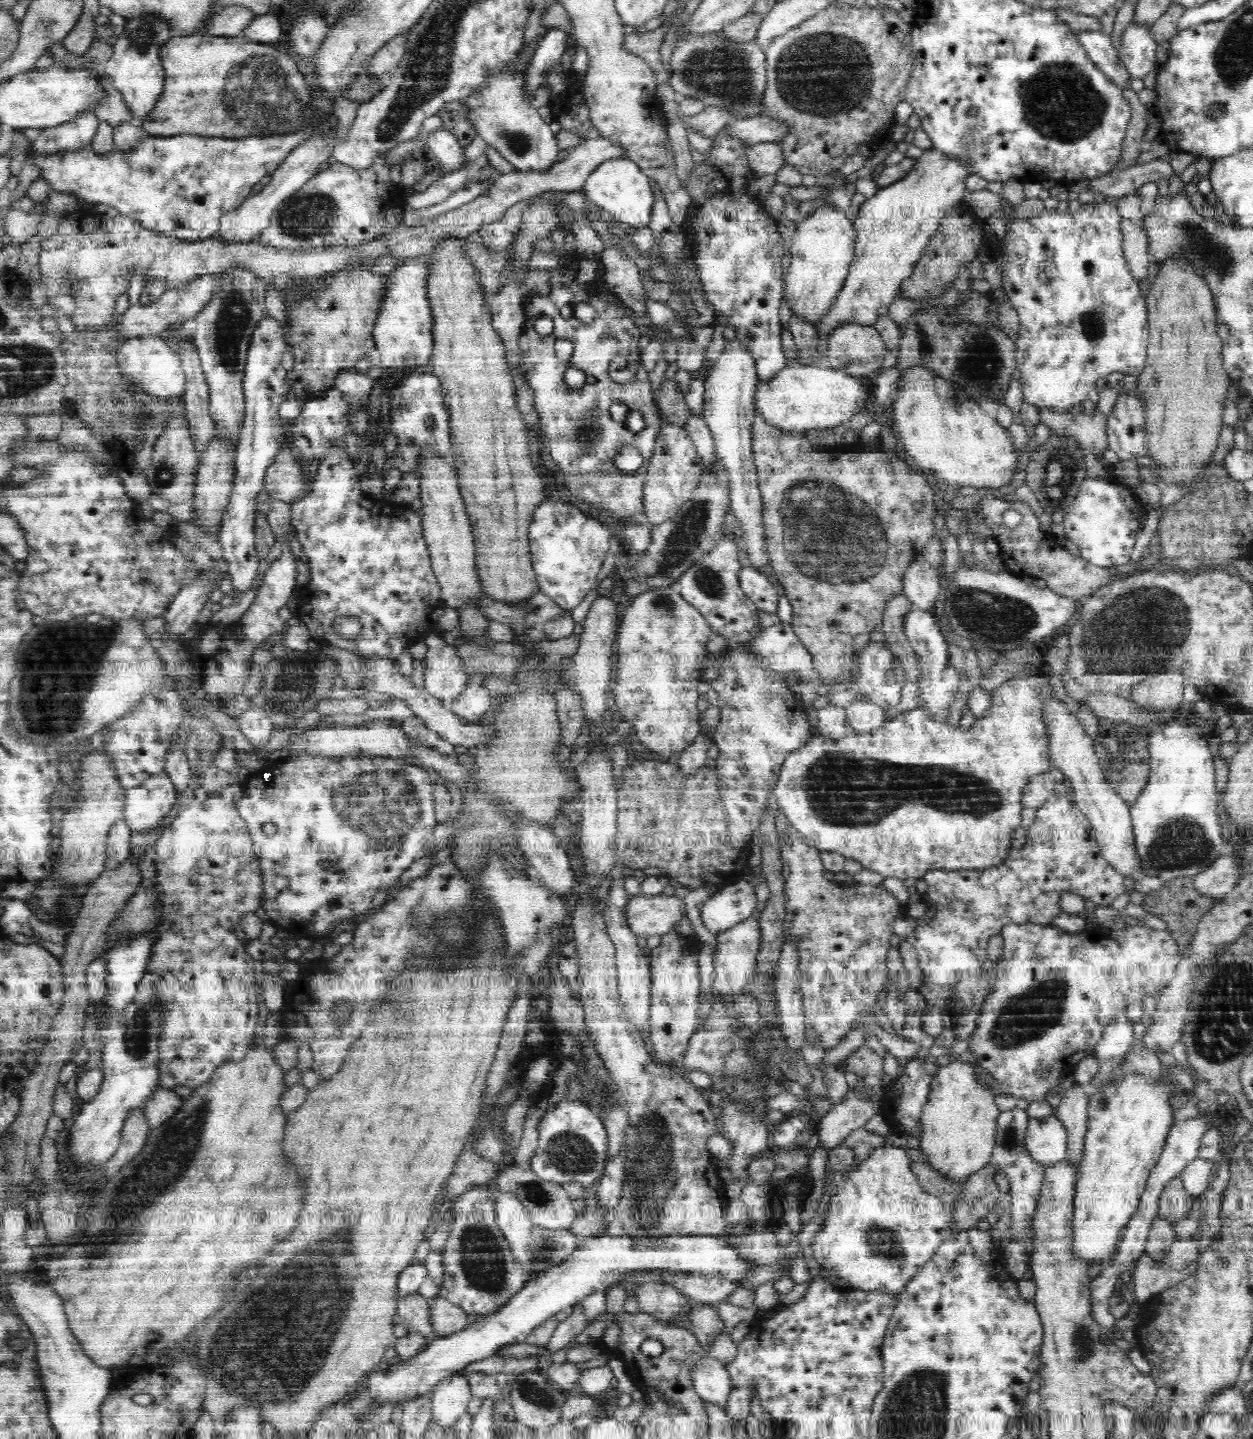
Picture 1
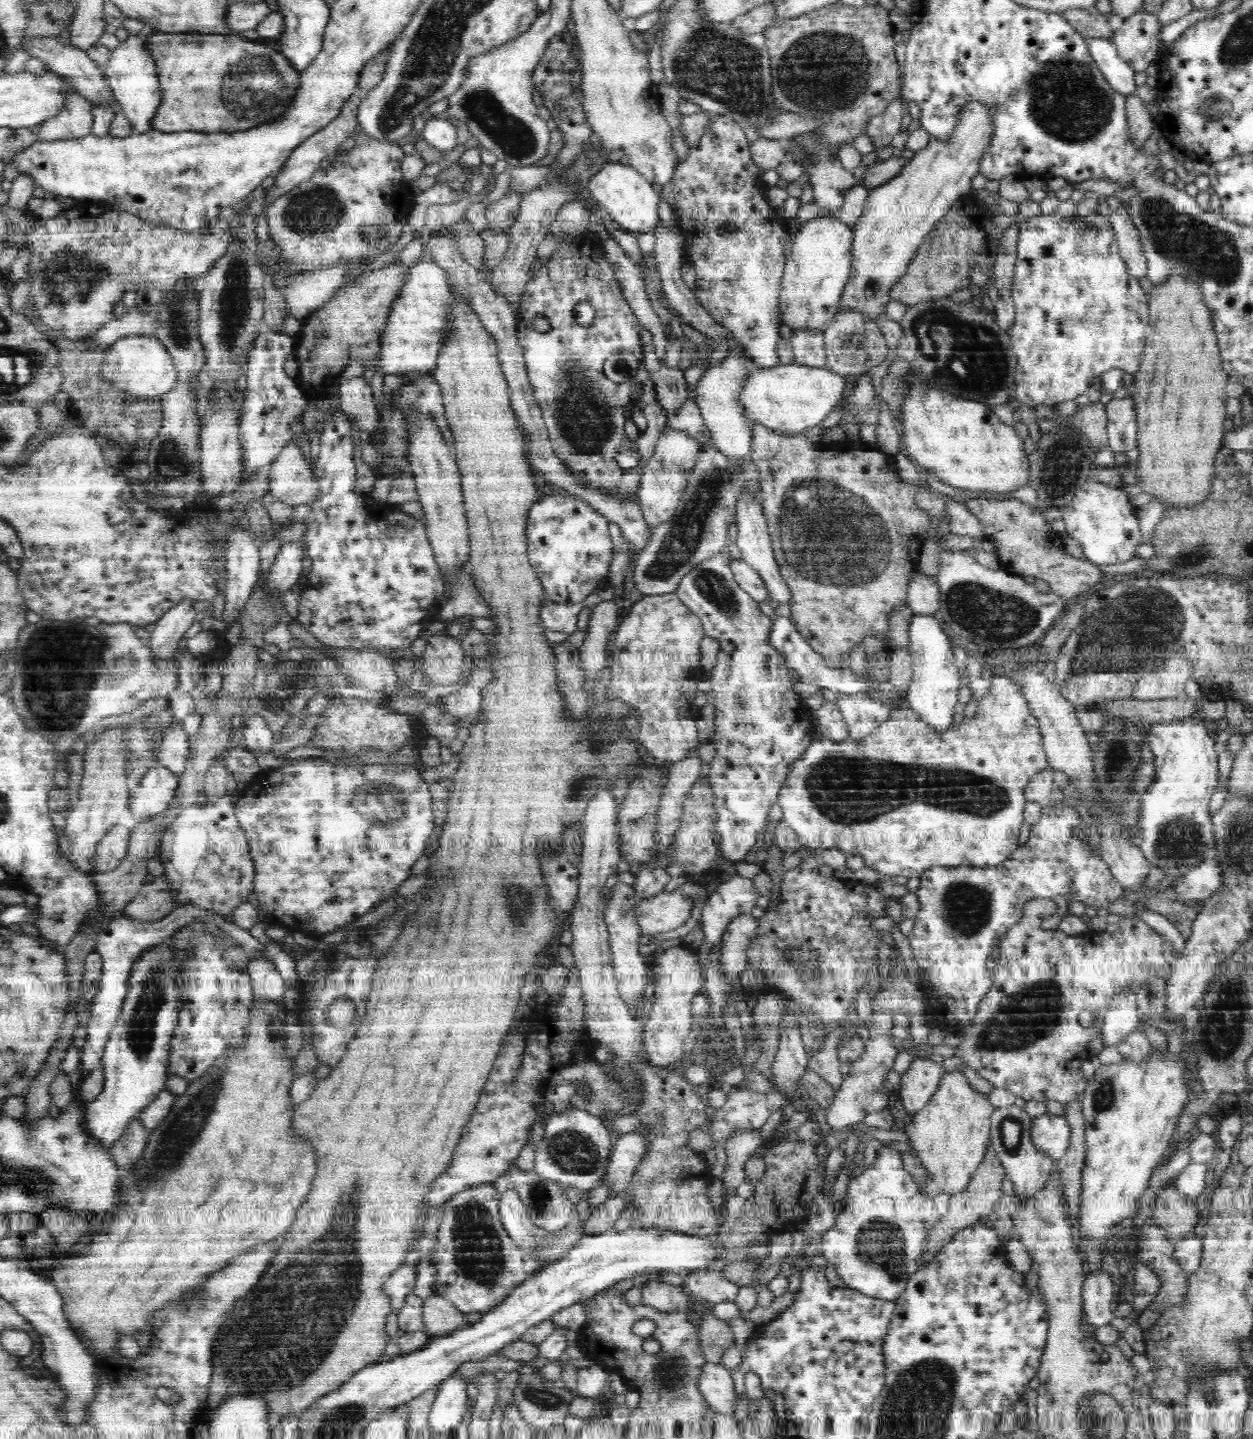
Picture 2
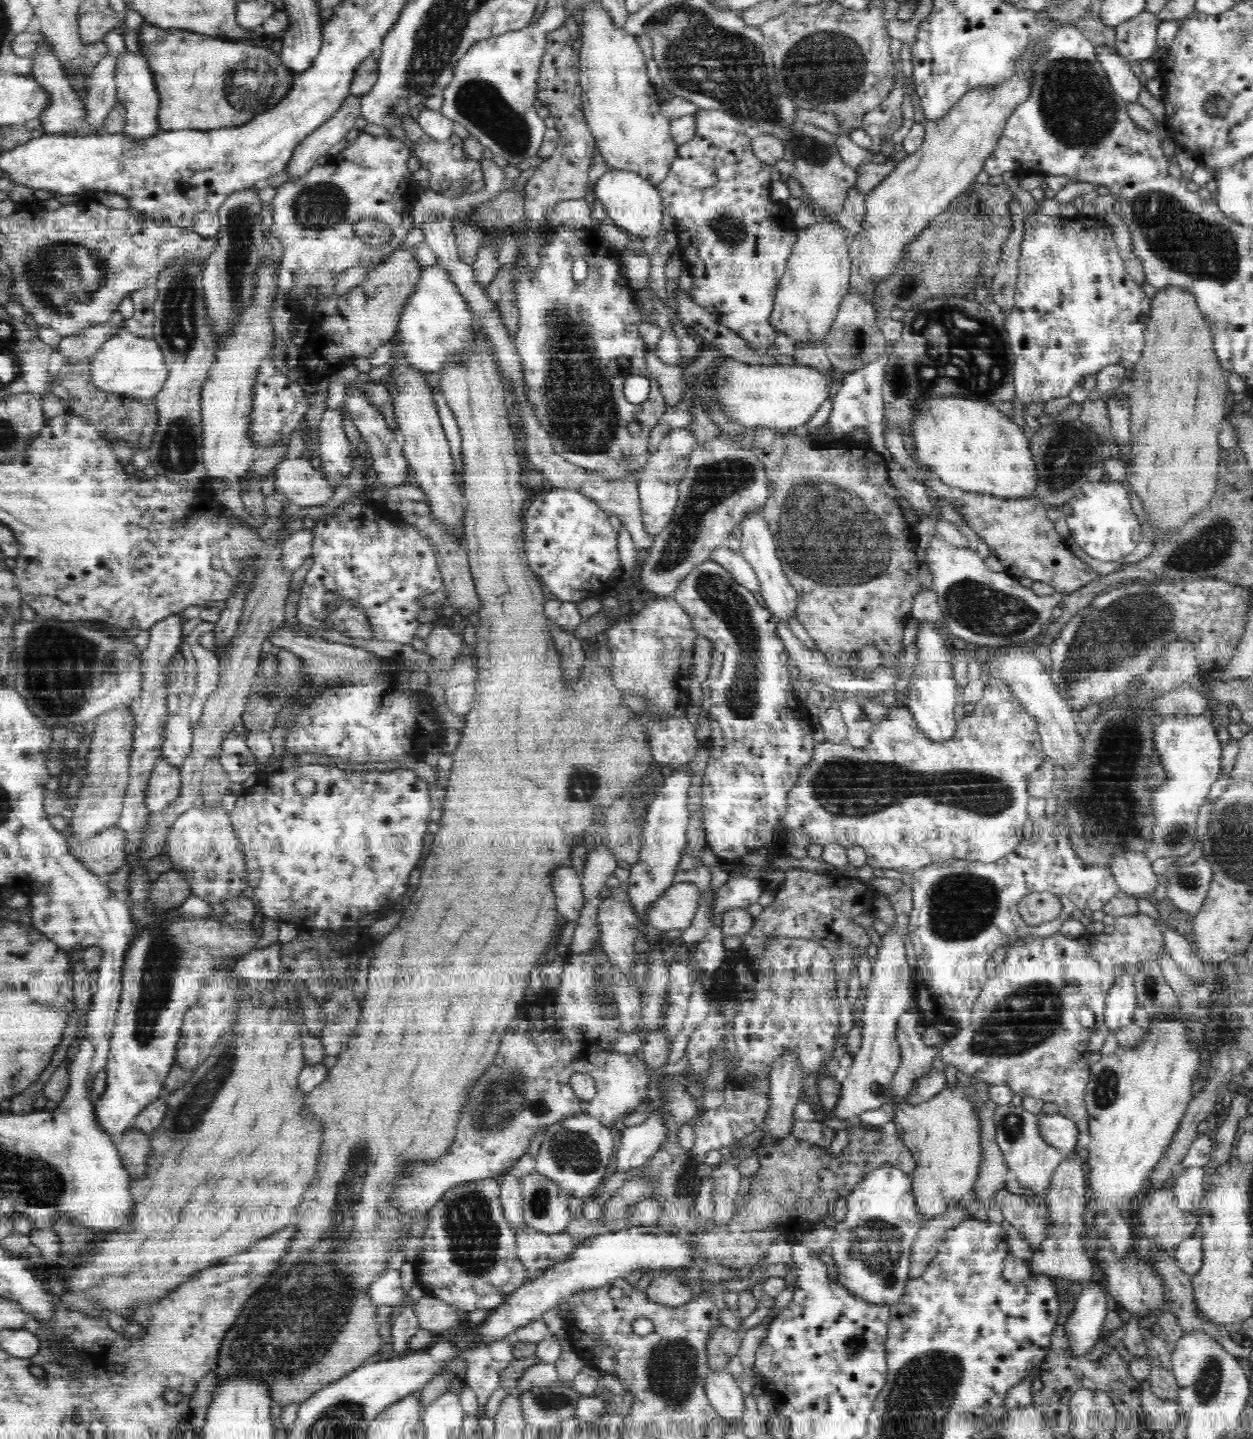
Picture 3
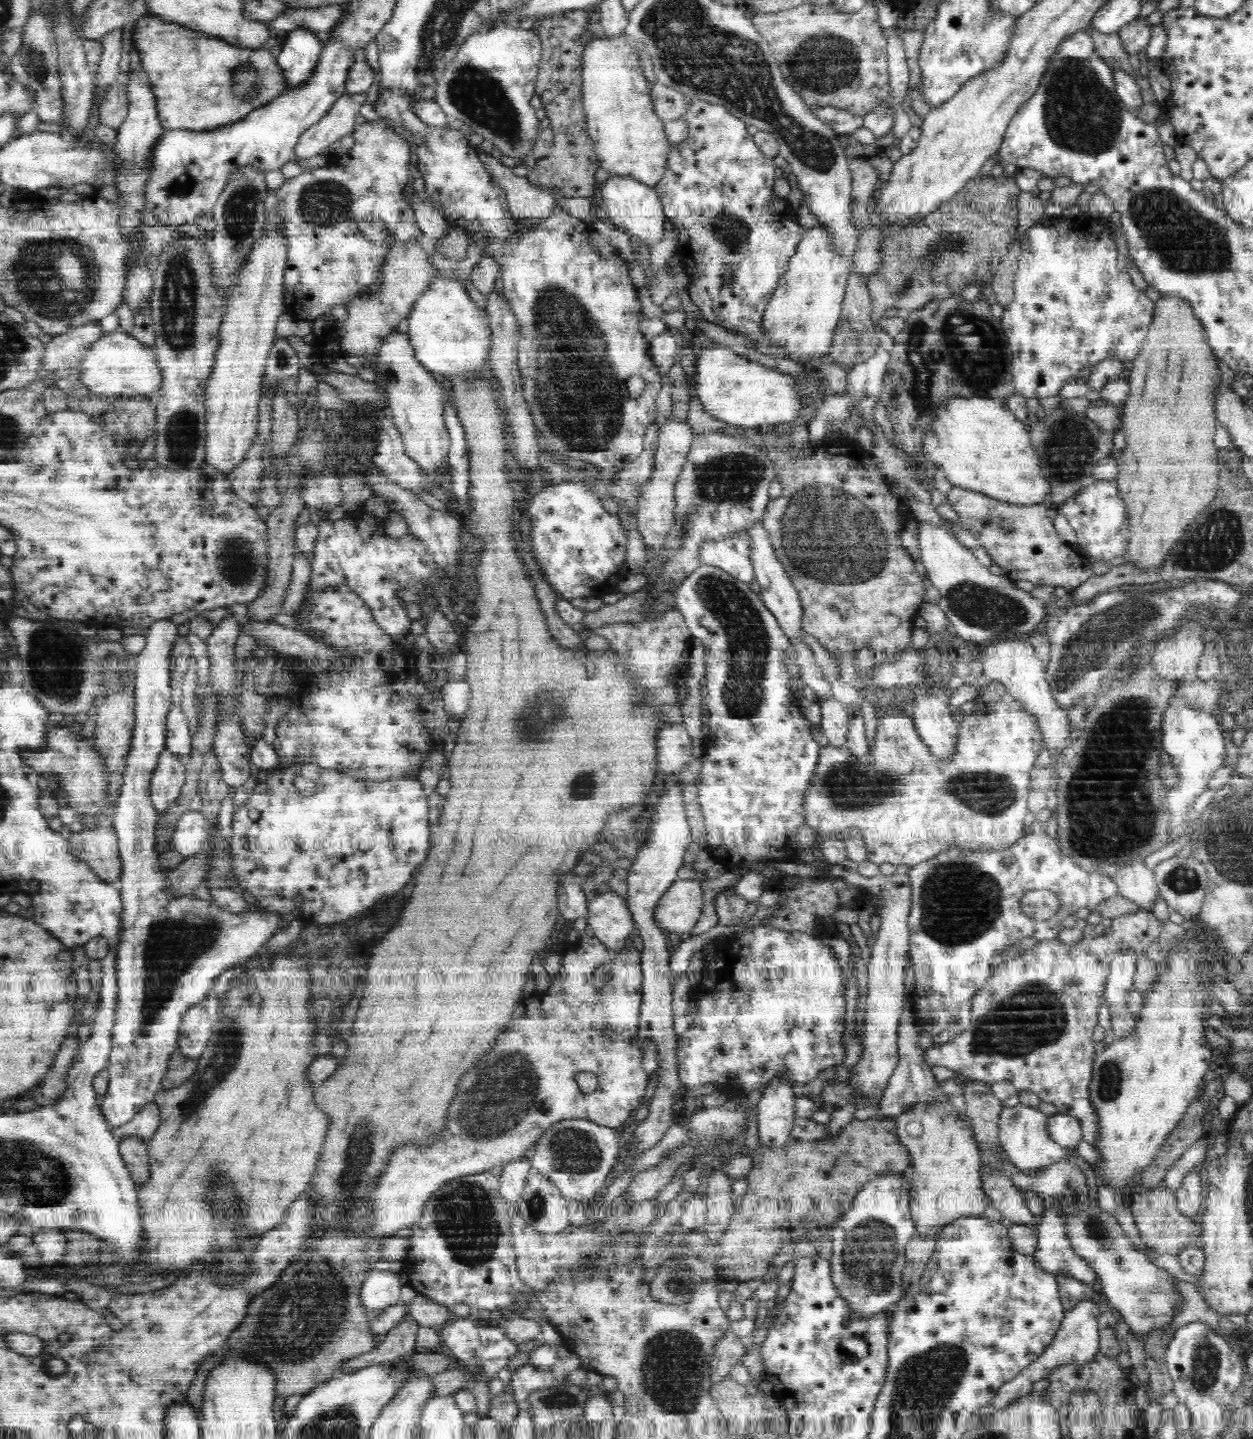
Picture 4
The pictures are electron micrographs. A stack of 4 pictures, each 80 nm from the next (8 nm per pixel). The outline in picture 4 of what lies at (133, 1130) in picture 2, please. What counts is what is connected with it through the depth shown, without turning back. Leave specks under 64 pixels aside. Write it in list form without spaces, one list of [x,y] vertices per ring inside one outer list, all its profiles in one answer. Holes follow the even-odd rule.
[[[127,1136],[127,1138],[120,1139],[119,1151],[135,1187],[137,1189],[143,1187],[150,1180],[149,1154],[146,1141],[136,1138],[136,1136]]]

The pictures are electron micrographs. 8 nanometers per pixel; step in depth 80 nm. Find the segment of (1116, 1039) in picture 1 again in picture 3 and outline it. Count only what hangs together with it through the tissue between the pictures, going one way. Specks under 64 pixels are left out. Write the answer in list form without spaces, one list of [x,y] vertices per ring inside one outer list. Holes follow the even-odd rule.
[[[1126,969],[1122,975],[1112,982],[1112,988],[1108,990],[1104,1011],[1104,1031],[1116,1030],[1124,1024],[1134,1022],[1134,1010],[1136,1010],[1137,996],[1135,991],[1134,976],[1128,975]]]

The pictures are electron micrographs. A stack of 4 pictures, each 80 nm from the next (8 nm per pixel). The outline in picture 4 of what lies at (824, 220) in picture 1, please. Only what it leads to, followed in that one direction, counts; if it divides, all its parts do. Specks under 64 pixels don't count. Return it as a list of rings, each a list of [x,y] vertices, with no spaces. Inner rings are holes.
[[[824,228],[807,230],[776,291],[768,300],[760,322],[761,330],[776,346],[788,350],[792,360],[799,362],[829,356],[850,276],[850,258],[841,256],[832,247],[832,236]]]

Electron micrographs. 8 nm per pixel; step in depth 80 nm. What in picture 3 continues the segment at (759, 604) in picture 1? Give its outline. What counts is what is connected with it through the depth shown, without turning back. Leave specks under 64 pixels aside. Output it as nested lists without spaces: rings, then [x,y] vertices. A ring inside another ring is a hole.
[[[727,545],[720,546],[720,548],[714,548],[714,550],[712,550],[710,560],[716,561],[716,563],[724,567],[738,584],[751,589],[753,593],[756,592],[756,594],[760,594],[760,581],[758,581],[758,577],[755,575],[755,570],[752,568],[752,565],[742,554],[732,552],[732,549]]]

